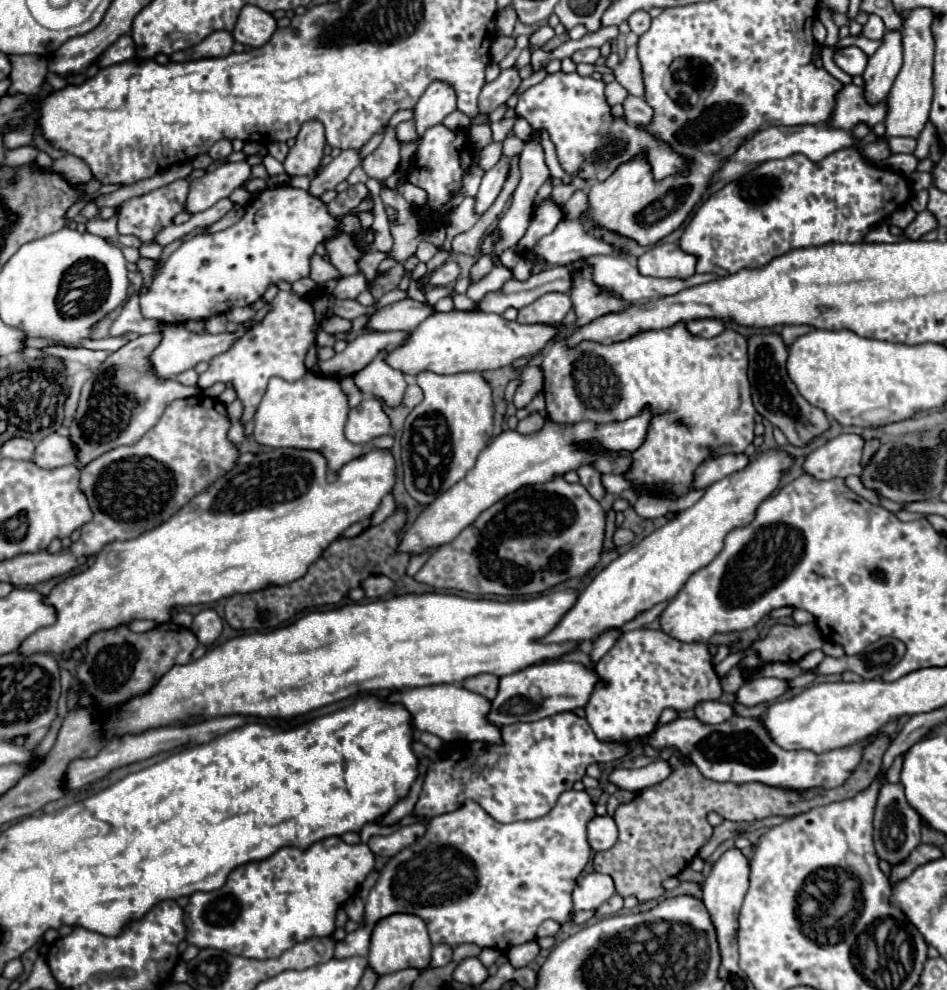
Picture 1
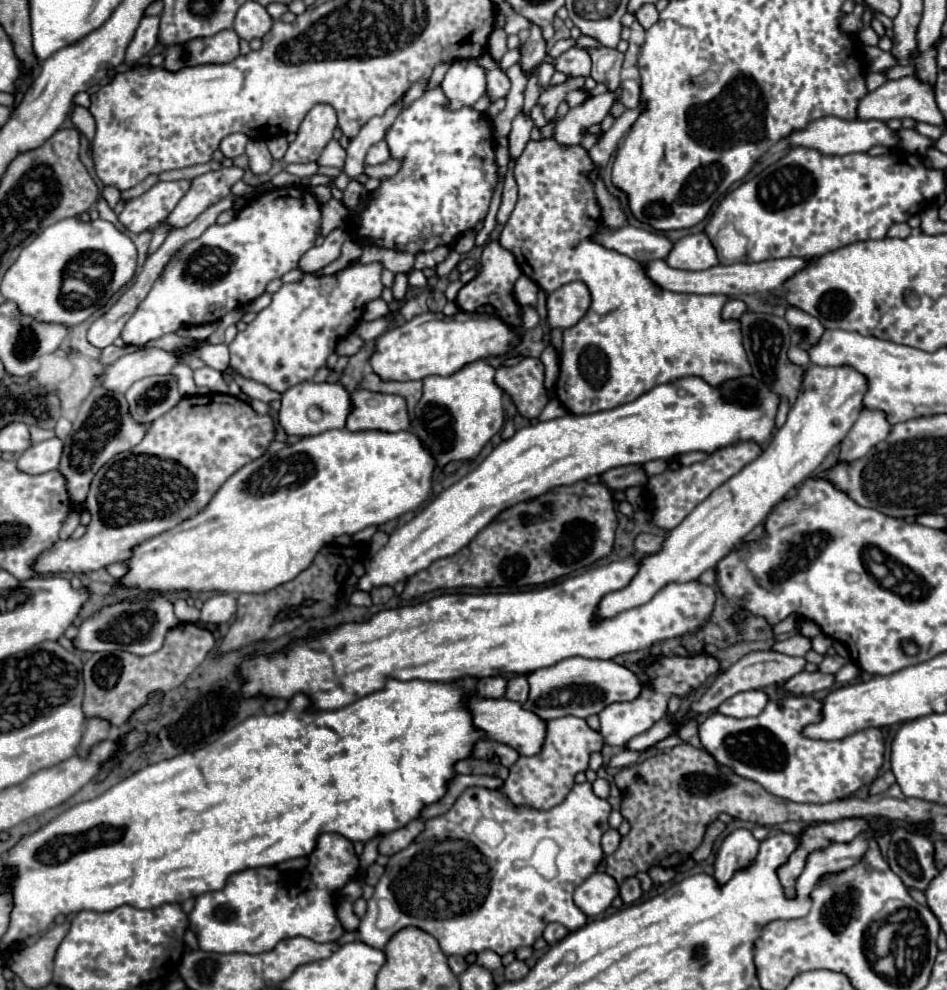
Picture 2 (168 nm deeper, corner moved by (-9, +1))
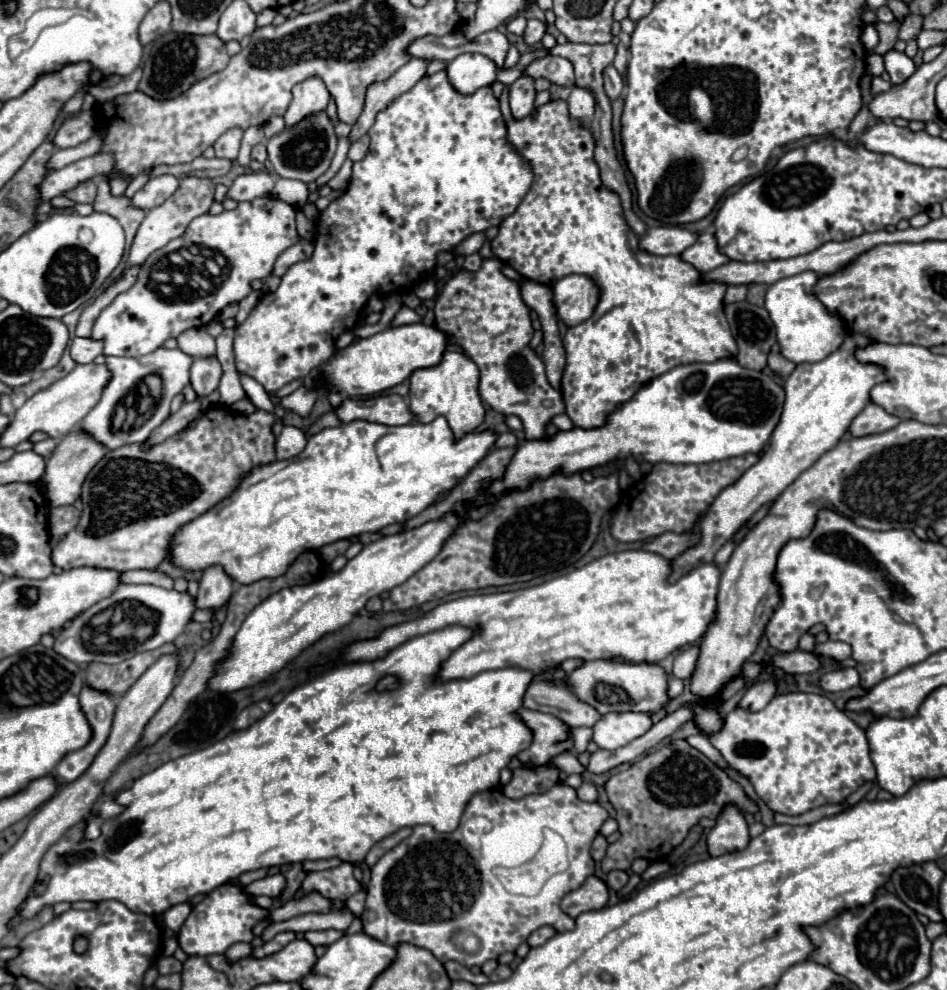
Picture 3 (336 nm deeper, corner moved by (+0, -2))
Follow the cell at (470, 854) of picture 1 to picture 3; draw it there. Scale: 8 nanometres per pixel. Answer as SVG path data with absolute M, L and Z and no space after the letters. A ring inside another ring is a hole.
M556 784L546 794L532 794L520 800L510 800L500 790L498 794L488 790L488 798L476 794L464 810L464 820L480 814L488 816L494 828L480 836L480 846L475 850L460 832L438 834L430 824L422 824L414 826L412 836L402 840L372 866L366 888L366 910L360 916L366 936L390 946L410 942L430 950L440 962L456 960L470 968L482 966L492 958L496 960L504 952L514 952L528 940L530 932L540 926L548 924L558 932L576 928L576 920L560 910L560 900L594 872L590 846L602 822L608 818L608 812L598 802L580 800L572 786ZM544 828L552 828L564 836L570 868L552 876L538 896L516 896L506 892L492 870L496 866L510 868L530 860L540 848ZM484 874L488 874L488 878L484 878ZM456 932L478 936L478 952L470 954L458 948L454 942Z

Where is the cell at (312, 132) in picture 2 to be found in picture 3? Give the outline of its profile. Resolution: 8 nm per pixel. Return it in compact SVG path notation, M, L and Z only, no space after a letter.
M308 78L302 84L294 86L292 96L294 96L292 104L284 114L284 120L288 126L304 120L304 116L324 112L330 102L330 94L320 78Z

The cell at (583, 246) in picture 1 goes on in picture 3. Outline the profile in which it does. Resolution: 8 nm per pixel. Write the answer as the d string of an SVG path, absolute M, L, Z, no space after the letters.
M660 226L648 228L640 240L640 250L654 256L670 256L684 252L690 244L696 242L696 234L680 226Z

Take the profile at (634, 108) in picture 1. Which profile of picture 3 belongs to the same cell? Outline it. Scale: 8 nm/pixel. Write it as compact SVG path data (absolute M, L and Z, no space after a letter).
M608 66L604 70L604 88L610 100L618 100L622 98L622 90L624 90L624 80L622 76L616 72L614 66Z

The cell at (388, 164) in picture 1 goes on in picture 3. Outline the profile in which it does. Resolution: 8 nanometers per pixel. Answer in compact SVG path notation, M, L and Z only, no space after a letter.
M362 136L358 142L354 142L354 144L350 146L348 158L350 158L352 162L360 162L360 160L364 160L364 156L368 154L368 144L370 144L370 138L368 138L368 136Z

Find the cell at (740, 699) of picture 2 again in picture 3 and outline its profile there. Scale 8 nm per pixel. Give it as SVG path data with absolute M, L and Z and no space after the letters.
M754 682L746 694L742 696L742 700L738 702L738 708L750 710L750 712L758 712L762 710L776 694L776 684L774 682Z

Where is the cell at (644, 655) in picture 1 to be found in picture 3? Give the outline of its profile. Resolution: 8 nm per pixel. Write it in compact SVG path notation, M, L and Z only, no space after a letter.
M622 712L622 714L604 714L594 726L592 740L598 744L598 748L604 750L616 750L632 742L634 738L642 736L650 728L650 716L648 714L636 714L636 712Z

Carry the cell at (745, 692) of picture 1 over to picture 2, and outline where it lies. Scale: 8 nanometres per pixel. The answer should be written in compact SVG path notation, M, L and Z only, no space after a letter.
M801 671L797 677L791 677L785 683L785 691L791 691L795 695L811 695L821 689L829 689L835 683L835 675L825 673L807 673Z

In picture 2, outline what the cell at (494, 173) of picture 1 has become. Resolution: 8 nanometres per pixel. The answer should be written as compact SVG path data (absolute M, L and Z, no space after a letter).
M519 111L517 117L513 119L513 129L509 133L509 155L511 157L519 157L521 149L525 149L525 141L529 141L533 129L533 119L529 117L529 113Z

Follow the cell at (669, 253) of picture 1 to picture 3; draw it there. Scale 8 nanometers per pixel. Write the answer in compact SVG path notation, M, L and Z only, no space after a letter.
M700 232L696 244L688 246L680 258L688 264L692 264L698 272L710 272L722 264L728 262L728 258L724 254L718 252L718 244L712 232Z

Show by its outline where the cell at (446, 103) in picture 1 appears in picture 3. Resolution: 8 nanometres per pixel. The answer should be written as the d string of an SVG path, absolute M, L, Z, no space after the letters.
M460 54L454 58L448 68L448 80L452 88L464 96L474 94L478 88L492 86L496 80L496 66L482 54Z

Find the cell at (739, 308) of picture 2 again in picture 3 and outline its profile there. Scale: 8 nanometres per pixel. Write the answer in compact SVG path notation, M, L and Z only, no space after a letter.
M730 286L724 296L724 304L734 304L742 302L746 298L746 286Z

